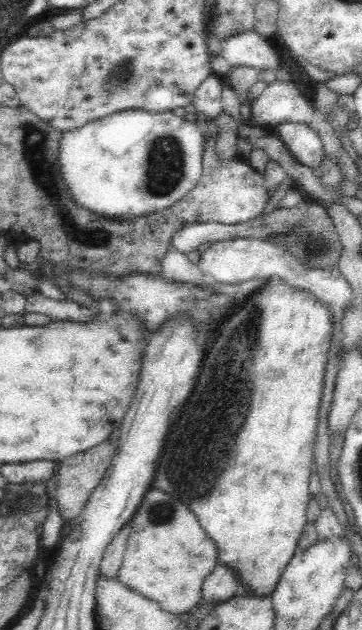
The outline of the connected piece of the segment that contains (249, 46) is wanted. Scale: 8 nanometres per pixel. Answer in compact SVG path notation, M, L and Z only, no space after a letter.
M253 30L226 35L220 39L220 54L230 66L255 67L261 72L266 67L277 69L280 51L269 44L267 37Z

